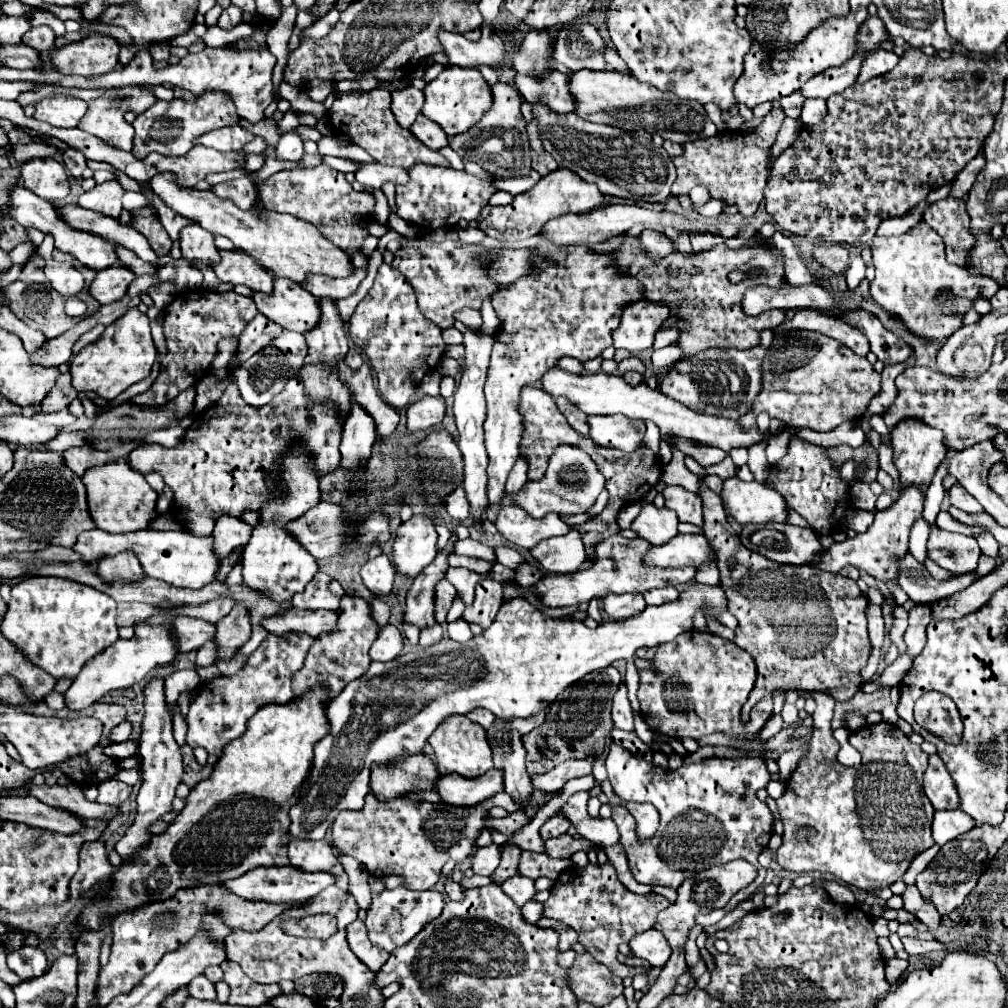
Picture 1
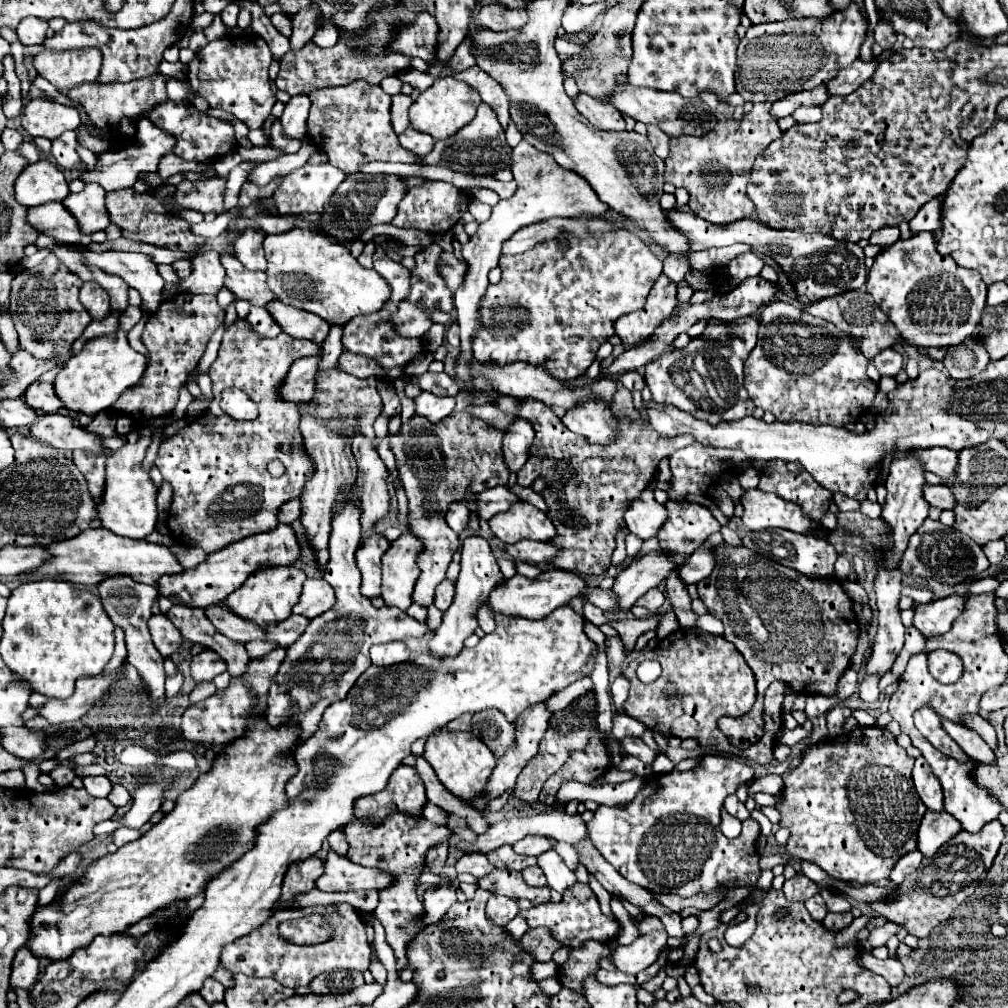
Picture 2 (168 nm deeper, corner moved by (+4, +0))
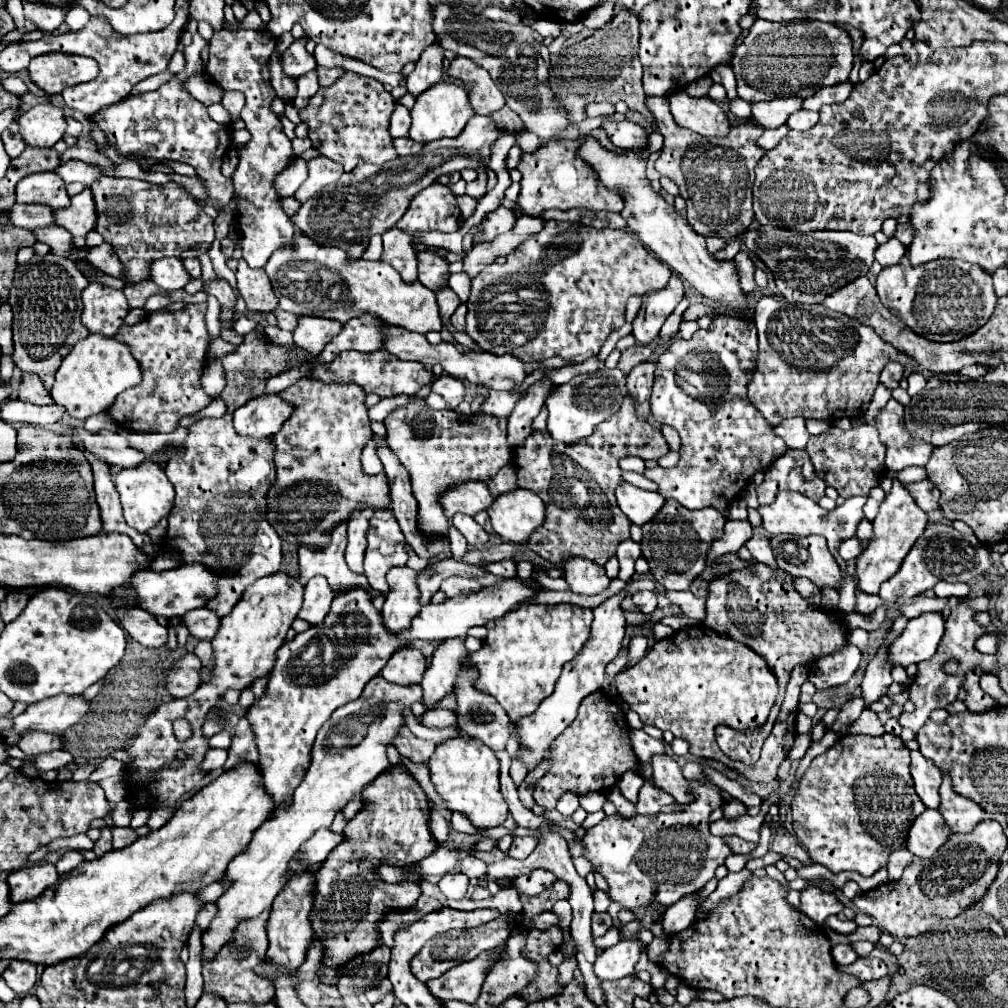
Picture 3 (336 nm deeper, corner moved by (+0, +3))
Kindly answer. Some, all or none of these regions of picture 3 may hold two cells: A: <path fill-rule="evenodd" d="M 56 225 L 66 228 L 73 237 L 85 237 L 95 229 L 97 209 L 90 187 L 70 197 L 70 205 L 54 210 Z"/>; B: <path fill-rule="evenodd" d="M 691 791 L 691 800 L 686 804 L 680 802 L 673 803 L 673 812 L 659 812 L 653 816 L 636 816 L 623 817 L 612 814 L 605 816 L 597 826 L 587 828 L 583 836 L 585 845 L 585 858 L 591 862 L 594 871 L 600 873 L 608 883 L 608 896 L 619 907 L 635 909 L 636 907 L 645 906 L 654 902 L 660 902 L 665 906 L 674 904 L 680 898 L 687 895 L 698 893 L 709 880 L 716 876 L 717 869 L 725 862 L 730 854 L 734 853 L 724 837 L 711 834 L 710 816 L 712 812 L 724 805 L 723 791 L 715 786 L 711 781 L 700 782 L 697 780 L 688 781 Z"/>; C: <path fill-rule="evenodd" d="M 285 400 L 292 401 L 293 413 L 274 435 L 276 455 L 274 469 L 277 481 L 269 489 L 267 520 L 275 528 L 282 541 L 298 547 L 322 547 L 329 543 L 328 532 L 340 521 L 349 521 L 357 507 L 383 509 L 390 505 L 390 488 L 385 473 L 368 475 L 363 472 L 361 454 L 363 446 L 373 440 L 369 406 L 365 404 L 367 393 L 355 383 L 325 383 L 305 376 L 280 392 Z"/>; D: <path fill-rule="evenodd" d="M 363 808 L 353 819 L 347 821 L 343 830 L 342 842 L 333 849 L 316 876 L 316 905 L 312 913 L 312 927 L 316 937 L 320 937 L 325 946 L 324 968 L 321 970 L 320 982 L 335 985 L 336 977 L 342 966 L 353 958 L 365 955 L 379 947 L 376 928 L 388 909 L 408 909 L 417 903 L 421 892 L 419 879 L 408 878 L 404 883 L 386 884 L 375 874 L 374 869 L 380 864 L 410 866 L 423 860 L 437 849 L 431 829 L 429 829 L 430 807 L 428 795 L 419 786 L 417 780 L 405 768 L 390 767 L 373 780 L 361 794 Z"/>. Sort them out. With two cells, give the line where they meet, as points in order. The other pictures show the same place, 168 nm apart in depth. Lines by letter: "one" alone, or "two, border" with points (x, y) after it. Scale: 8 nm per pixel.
A: one
B: one
C: one
D: one

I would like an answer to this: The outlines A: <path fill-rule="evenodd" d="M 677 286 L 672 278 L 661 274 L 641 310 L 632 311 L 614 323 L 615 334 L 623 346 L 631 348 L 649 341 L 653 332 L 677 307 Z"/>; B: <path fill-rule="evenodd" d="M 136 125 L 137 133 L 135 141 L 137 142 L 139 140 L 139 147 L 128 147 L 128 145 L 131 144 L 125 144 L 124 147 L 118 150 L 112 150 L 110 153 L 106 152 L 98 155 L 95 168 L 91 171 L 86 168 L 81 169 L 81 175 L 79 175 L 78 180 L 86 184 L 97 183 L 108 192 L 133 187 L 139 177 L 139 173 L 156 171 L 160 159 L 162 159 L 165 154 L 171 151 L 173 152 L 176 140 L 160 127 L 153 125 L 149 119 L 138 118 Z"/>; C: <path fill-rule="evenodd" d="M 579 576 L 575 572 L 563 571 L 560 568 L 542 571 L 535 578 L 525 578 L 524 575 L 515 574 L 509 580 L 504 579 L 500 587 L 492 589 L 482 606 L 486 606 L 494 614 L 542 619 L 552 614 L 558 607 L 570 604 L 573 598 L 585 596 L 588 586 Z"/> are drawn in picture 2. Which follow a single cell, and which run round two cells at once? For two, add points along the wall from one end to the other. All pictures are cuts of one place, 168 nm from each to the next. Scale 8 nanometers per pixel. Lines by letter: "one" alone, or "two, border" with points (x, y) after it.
A: one
B: one
C: one

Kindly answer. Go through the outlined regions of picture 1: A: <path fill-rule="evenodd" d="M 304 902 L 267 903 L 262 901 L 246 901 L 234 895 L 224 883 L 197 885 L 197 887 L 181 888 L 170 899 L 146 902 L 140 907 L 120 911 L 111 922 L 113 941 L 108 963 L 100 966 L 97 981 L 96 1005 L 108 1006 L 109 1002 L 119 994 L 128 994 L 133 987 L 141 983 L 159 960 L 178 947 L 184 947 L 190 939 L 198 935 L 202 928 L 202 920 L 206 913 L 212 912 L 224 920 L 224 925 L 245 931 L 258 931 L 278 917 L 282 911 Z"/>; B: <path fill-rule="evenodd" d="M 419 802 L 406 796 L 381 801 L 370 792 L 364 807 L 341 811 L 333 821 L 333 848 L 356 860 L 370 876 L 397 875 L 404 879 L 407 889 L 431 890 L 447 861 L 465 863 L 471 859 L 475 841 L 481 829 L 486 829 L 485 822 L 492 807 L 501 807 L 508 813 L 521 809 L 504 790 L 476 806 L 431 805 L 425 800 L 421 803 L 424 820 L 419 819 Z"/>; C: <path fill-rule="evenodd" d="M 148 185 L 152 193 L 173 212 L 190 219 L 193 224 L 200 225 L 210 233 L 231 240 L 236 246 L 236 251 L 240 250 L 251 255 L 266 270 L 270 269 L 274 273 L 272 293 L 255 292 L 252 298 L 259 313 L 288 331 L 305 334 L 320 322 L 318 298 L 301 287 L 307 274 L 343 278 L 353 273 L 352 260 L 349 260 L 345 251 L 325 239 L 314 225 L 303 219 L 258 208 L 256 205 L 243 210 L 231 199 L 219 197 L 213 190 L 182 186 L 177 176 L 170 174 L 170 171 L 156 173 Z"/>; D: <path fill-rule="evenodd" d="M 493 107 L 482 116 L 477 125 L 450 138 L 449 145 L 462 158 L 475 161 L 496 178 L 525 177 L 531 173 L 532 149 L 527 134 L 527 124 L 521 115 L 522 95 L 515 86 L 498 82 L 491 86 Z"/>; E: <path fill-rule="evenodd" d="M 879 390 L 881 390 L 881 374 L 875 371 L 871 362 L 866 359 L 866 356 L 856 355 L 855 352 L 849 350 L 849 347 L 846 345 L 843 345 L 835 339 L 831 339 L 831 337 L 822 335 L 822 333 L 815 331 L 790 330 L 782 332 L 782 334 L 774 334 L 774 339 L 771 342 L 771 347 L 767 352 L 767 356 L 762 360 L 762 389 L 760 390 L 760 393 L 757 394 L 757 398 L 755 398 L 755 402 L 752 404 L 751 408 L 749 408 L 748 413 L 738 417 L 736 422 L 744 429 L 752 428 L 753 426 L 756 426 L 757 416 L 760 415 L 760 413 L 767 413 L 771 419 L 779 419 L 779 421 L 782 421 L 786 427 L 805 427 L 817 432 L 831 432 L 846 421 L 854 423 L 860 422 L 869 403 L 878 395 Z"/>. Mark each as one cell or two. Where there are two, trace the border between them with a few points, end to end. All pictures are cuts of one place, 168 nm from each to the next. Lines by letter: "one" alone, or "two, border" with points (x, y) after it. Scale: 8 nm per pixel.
A: one
B: one
C: two, border (274, 276), (288, 277), (300, 284)
D: one
E: one

